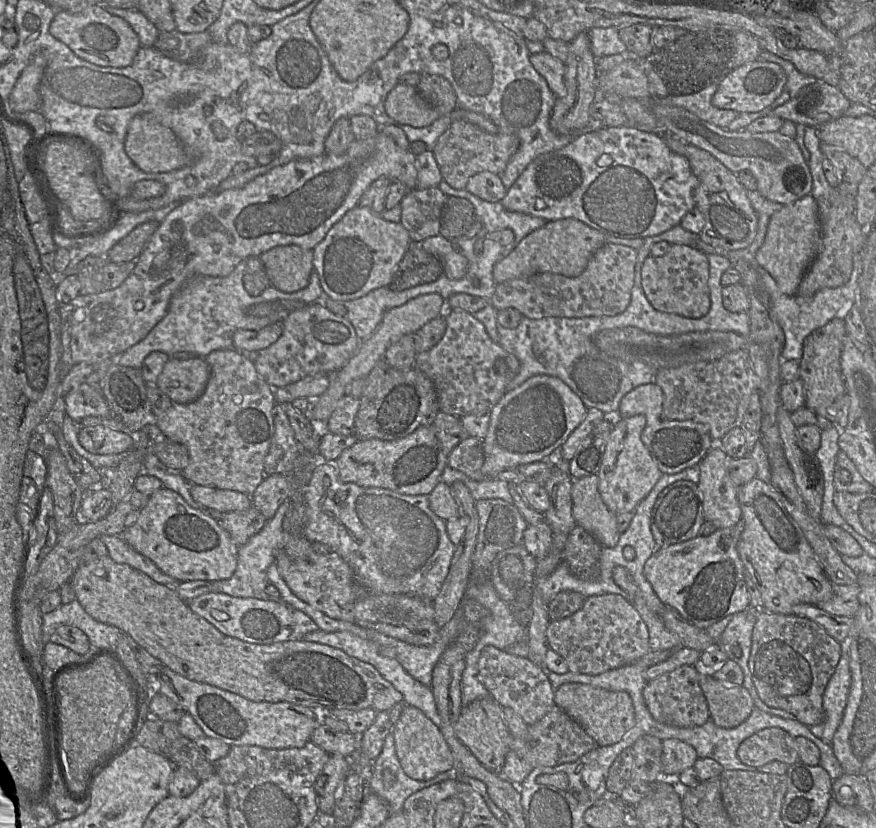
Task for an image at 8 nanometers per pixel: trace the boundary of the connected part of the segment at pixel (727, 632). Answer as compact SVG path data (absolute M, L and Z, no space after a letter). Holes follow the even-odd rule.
M749 606L747 610L734 614L733 619L720 636L718 646L726 653L729 659L737 662L742 668L744 673L743 686L752 696L756 708L781 718L796 719L792 713L770 707L762 699L759 699L760 696L758 696L758 691L752 679L748 663L751 653L752 631L758 615L762 611L765 610L763 608L754 608ZM734 645L739 645L742 649L741 656L737 657L732 652L732 647Z

